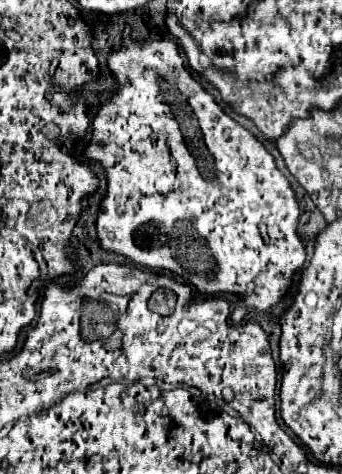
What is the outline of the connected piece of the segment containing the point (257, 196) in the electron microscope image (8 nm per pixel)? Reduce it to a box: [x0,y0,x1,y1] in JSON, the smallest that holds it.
[84,28,306,322]

